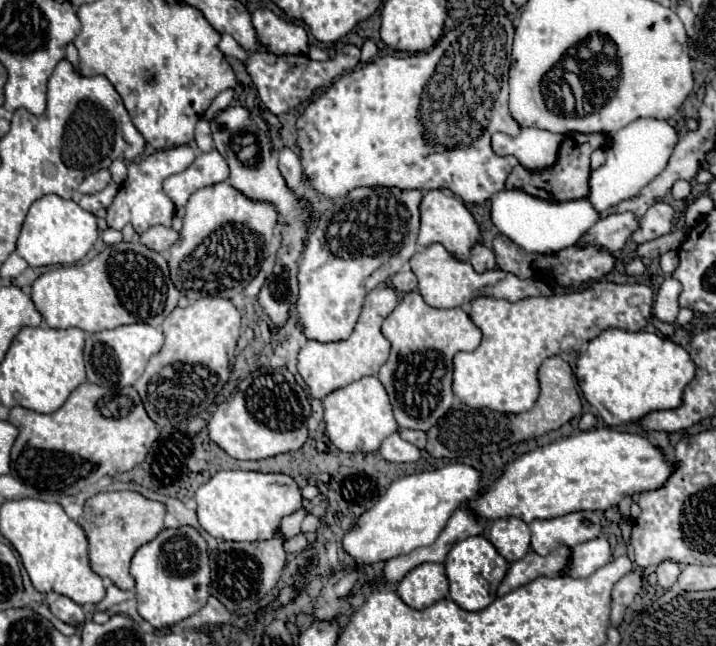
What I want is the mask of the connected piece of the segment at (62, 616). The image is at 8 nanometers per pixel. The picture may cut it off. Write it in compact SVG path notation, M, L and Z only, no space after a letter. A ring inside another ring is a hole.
M58 595L50 603L50 611L54 617L58 617L60 621L64 621L68 625L82 625L84 623L84 609L64 595Z

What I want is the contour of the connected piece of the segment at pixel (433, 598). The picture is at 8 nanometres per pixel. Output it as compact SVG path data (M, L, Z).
M440 563L418 565L398 583L396 593L408 607L418 609L418 611L444 599L448 595L448 581L444 573L444 565Z

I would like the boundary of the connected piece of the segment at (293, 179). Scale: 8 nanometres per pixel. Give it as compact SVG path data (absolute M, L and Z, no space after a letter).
M282 149L278 165L280 165L280 173L282 173L286 185L292 191L298 191L298 187L302 183L302 165L300 165L298 155L294 151L290 151L290 149Z

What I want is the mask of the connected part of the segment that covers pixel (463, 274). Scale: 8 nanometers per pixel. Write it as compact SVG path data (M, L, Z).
M440 243L428 245L420 249L410 259L410 269L418 279L418 291L430 307L460 307L468 305L478 295L502 297L508 301L518 301L522 297L536 297L536 295L552 295L552 287L540 279L520 279L512 273L504 273L500 269L492 269L486 273L476 273L470 263L454 259Z

